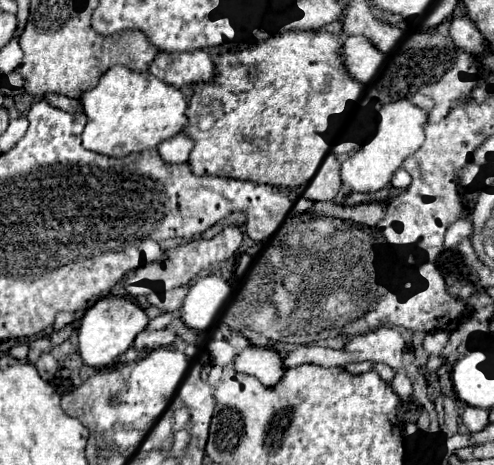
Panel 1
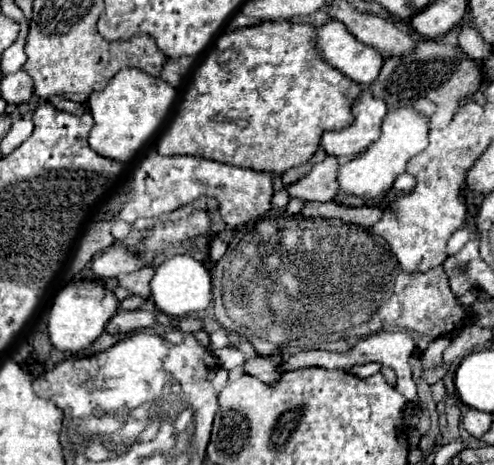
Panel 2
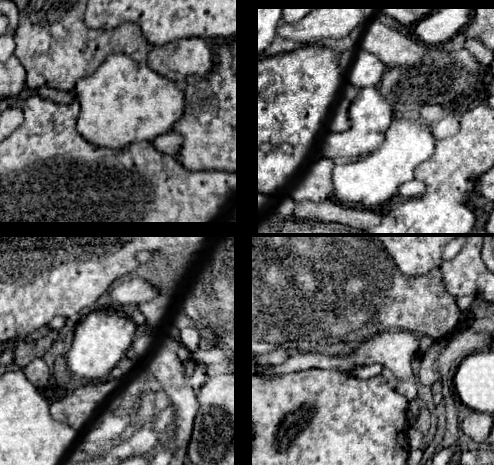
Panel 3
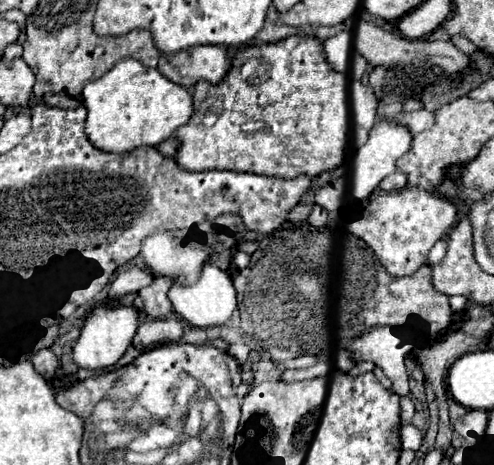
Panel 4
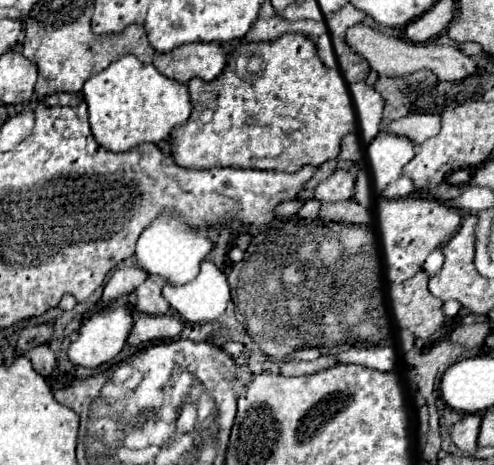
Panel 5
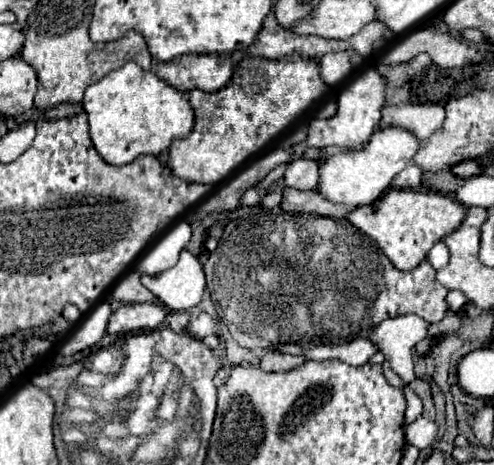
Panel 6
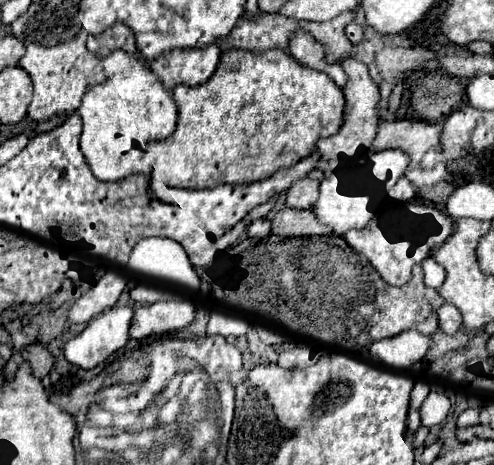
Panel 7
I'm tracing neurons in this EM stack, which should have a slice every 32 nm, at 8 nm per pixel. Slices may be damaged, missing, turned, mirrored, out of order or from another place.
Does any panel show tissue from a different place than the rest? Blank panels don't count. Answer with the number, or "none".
none

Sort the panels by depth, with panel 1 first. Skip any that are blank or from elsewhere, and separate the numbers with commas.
1, 2, 3, 4, 5, 6, 7

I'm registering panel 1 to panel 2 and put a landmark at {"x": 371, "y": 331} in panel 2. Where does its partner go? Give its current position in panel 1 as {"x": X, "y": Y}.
{"x": 368, "y": 328}

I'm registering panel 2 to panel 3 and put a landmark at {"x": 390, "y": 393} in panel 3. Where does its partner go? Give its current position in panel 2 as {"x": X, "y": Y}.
{"x": 390, "y": 391}

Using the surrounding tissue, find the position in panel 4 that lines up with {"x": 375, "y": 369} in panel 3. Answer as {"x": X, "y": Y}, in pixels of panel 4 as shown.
{"x": 366, "y": 368}

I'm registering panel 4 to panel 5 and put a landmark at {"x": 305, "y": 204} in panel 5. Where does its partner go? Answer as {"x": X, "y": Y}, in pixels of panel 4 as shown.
{"x": 307, "y": 211}

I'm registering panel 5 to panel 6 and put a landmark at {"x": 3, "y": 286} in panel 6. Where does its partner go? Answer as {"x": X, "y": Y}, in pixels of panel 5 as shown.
{"x": 1, "y": 276}

